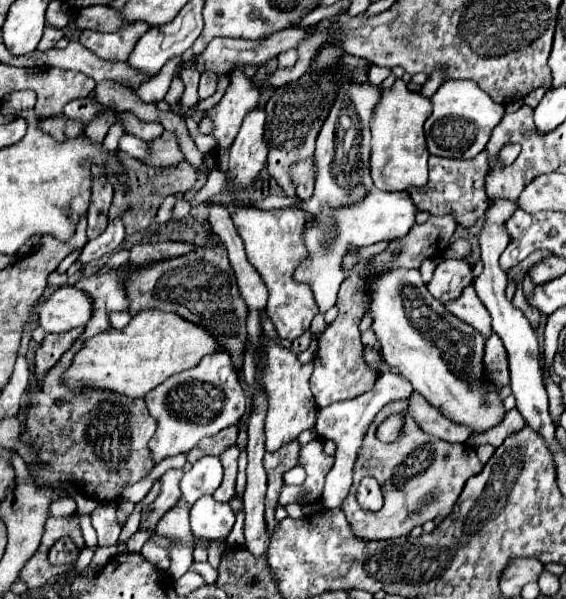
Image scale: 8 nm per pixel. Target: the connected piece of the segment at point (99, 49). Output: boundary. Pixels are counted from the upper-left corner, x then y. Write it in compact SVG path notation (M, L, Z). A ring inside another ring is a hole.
M135 23L133 27L119 29L115 33L81 31L79 43L105 61L127 61L137 39L149 29L147 23Z

